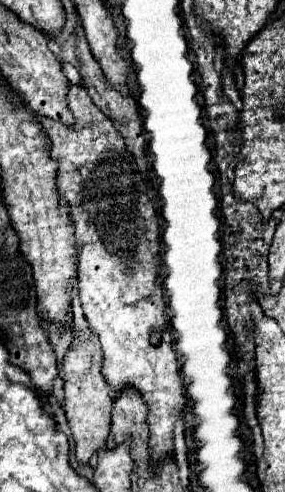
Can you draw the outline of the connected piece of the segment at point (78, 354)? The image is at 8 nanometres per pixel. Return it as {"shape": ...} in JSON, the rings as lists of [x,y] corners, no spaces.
{"shape":[[[73,331],[79,345],[71,347],[67,351],[67,357],[63,361],[63,373],[65,373],[65,415],[75,439],[75,455],[79,463],[89,463],[93,453],[105,447],[107,435],[111,431],[111,409],[113,409],[113,397],[111,387],[107,387],[107,381],[101,375],[103,355],[101,347],[93,345],[93,339],[87,339],[85,331]]]}

